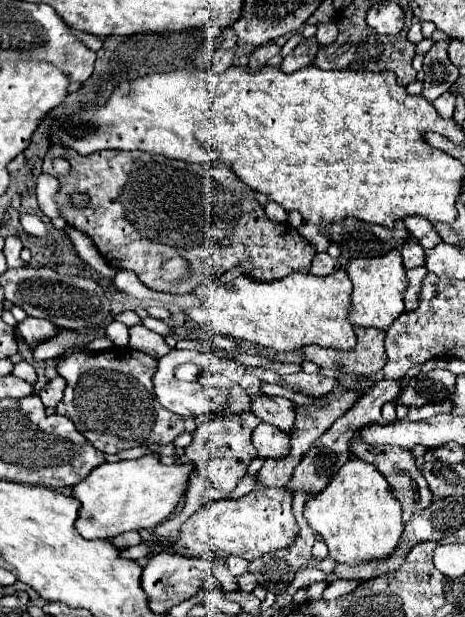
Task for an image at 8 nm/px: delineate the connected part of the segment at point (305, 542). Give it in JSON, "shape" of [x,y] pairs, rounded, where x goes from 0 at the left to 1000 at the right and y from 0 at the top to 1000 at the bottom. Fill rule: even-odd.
{"shape":[[[658,841],[645,844],[645,867],[632,883],[615,890],[598,890],[589,896],[572,896],[568,903],[555,903],[533,912],[533,929],[546,929],[555,945],[568,948],[581,961],[606,964],[637,925],[645,925],[667,909],[667,890],[684,870],[667,861]]]}

